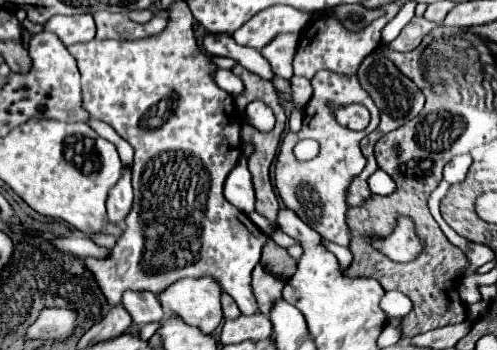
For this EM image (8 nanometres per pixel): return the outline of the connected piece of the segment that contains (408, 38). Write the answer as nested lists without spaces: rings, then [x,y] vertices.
[[[413,16],[411,22],[401,30],[401,36],[397,36],[389,44],[389,48],[393,48],[393,50],[413,50],[413,48],[417,48],[421,44],[423,36],[427,32],[431,32],[431,28],[435,28],[435,26],[437,26],[435,22],[429,22],[425,18]]]

